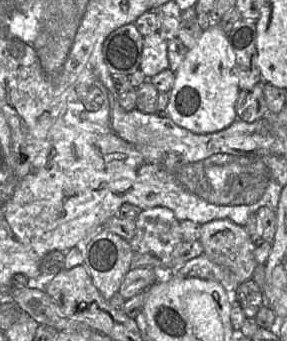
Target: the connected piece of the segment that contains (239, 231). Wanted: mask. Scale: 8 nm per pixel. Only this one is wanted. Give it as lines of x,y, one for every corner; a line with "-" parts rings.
217,219
201,225
204,254
226,268
238,284
251,280
258,265
254,243
243,226
228,219

